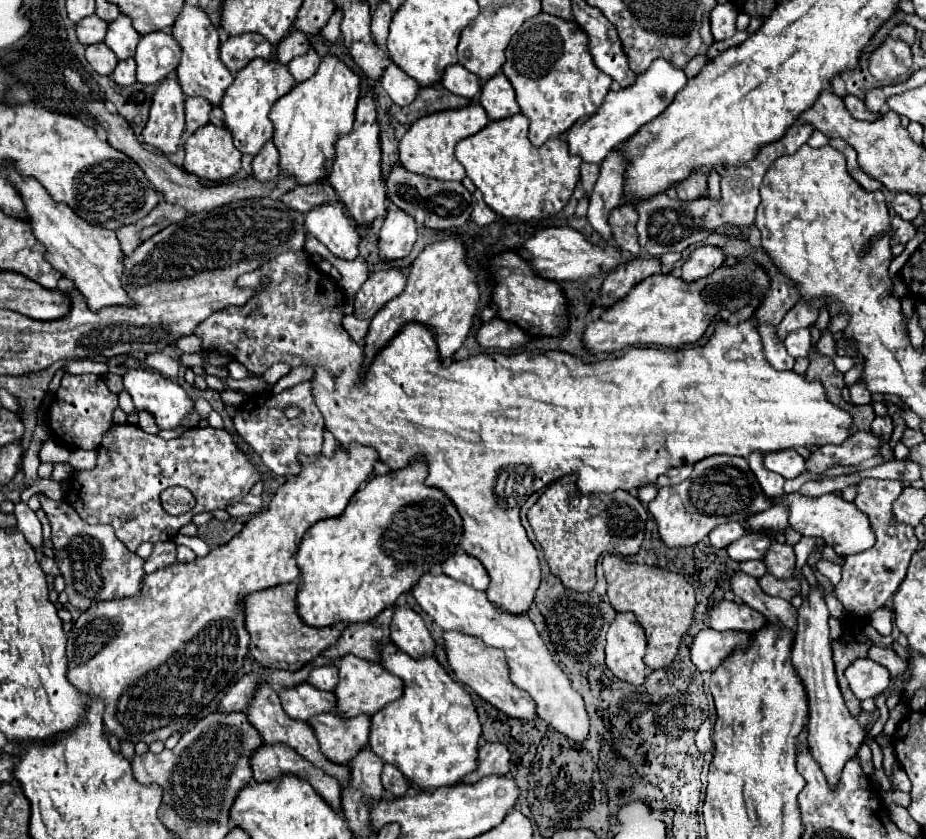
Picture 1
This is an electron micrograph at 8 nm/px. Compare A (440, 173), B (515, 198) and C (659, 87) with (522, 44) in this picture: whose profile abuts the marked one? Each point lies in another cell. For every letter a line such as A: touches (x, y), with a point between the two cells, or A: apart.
A: touches (483, 109)
B: touches (528, 128)
C: touches (591, 112)

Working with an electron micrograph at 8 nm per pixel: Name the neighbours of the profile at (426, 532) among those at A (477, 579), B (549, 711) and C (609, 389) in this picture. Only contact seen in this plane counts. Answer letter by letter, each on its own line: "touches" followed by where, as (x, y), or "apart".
A: touches (448, 556)
B: touches (417, 580)
C: touches (437, 489)

